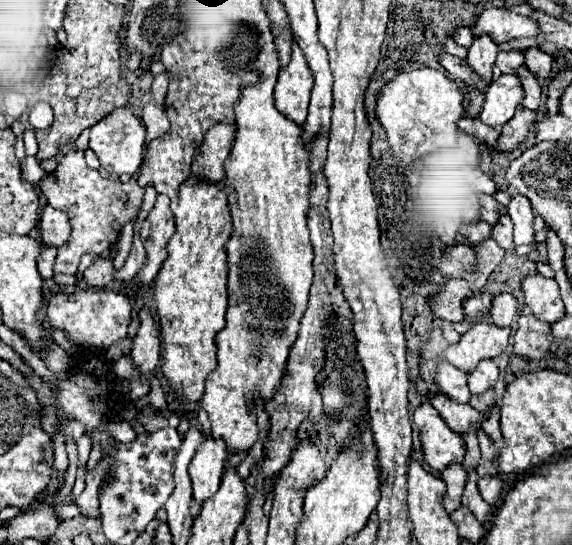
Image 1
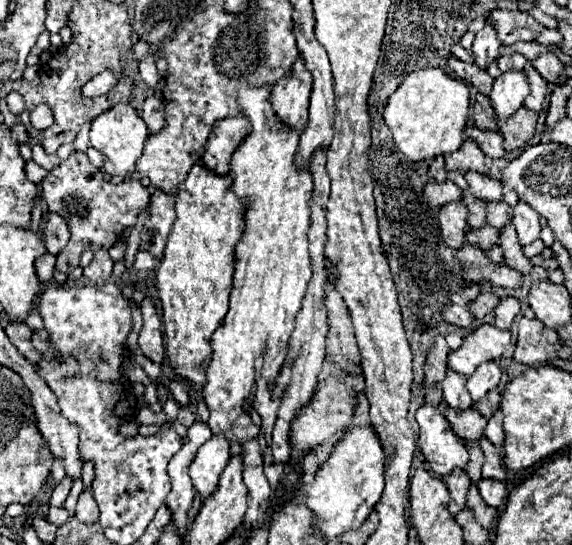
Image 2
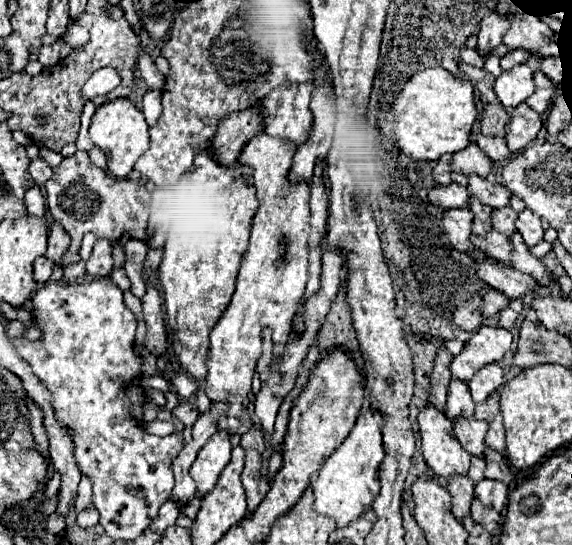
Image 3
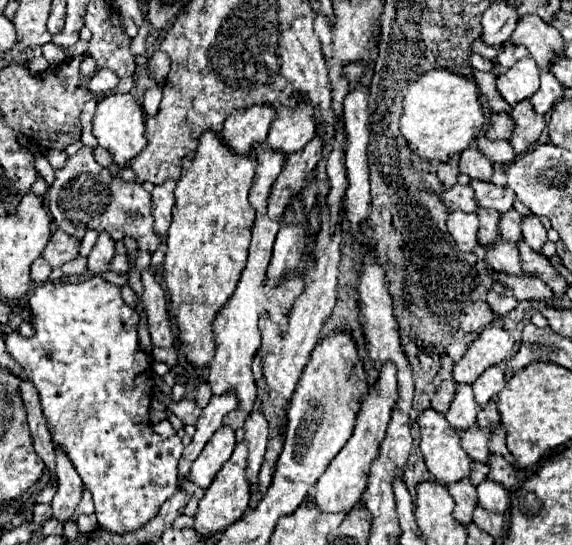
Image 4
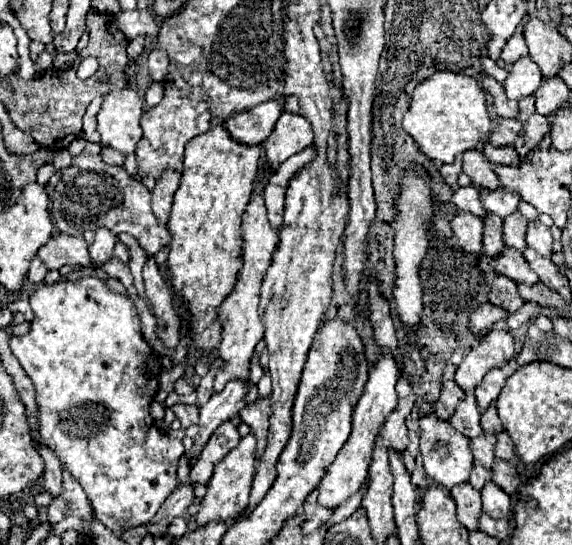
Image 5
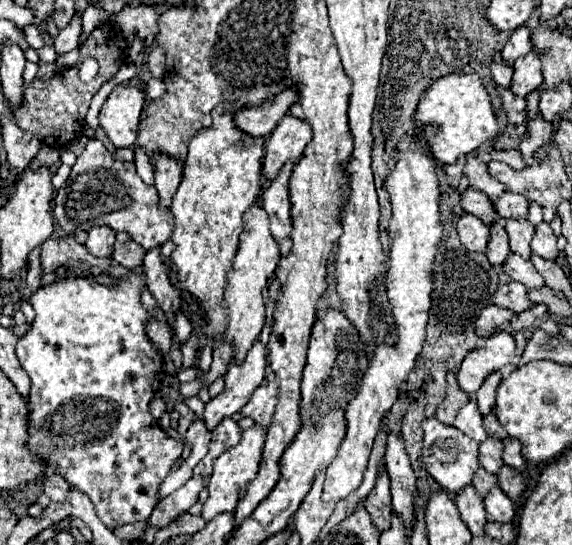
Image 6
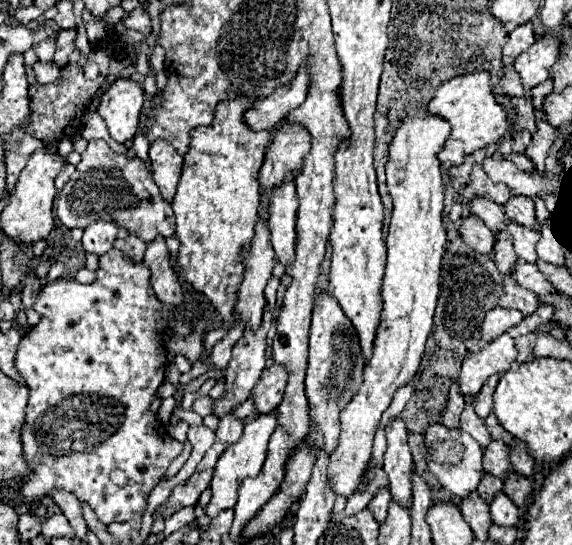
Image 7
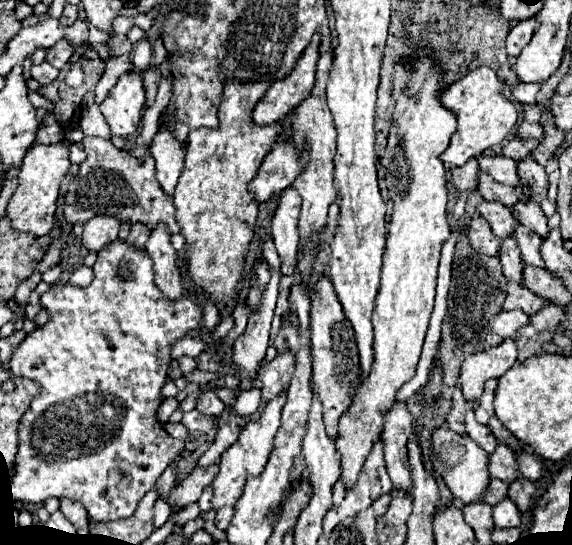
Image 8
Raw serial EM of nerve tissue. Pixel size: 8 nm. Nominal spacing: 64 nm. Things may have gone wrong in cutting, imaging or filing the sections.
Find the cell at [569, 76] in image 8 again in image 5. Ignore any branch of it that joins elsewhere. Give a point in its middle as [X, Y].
[550, 49]

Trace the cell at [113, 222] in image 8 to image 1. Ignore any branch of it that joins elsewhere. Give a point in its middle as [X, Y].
[99, 275]

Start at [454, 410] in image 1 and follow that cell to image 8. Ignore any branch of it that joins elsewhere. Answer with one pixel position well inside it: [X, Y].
[503, 465]

